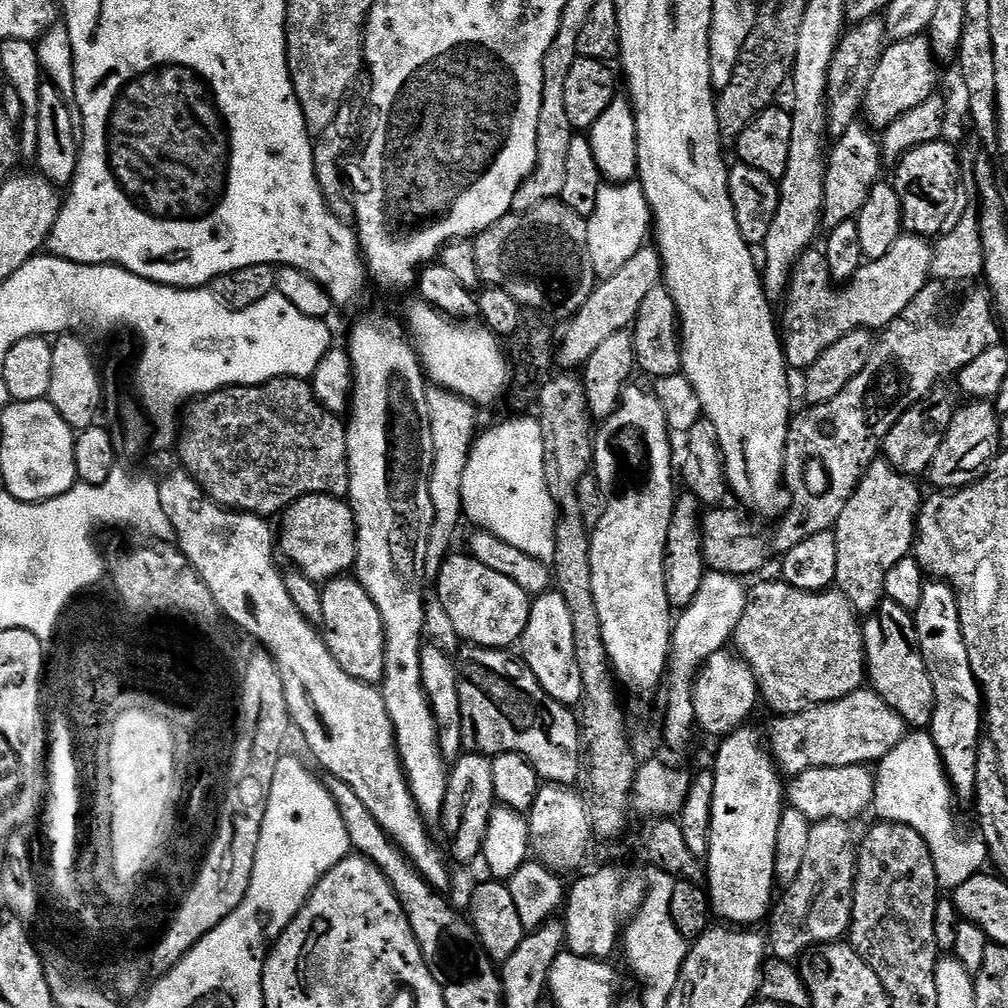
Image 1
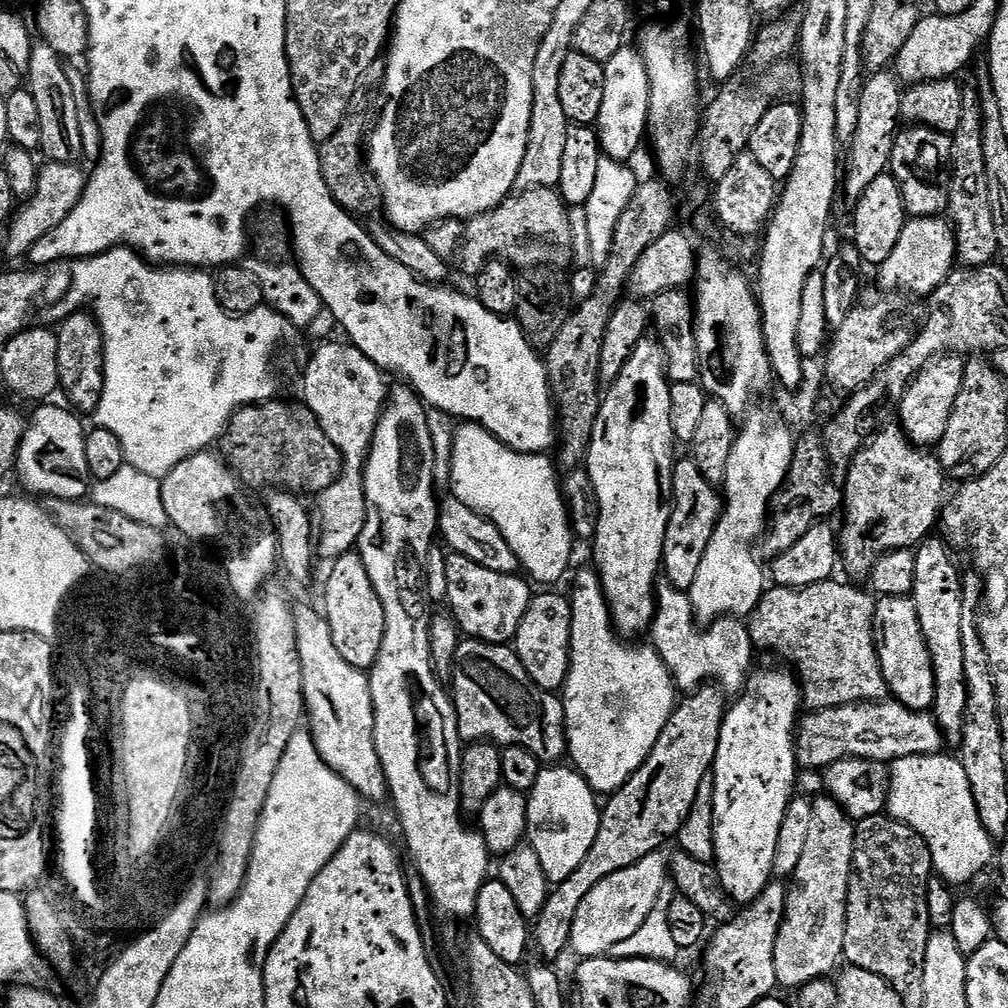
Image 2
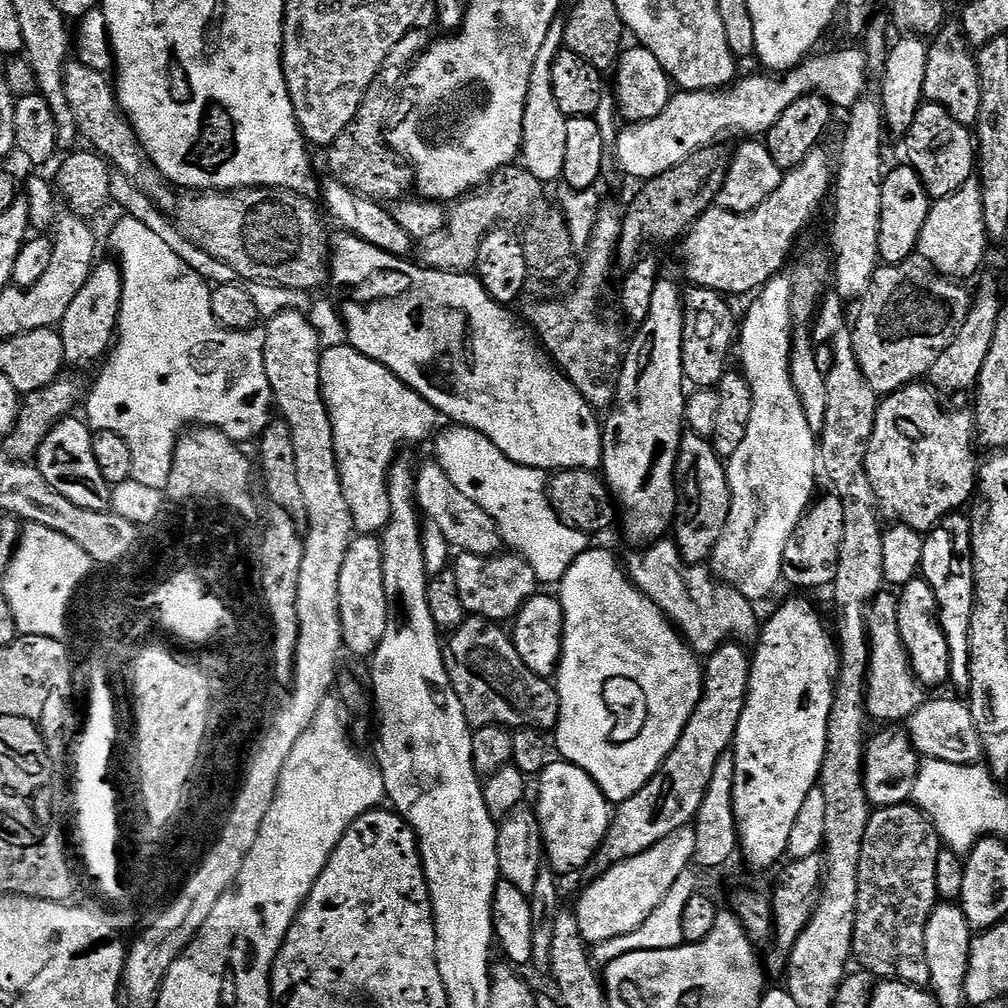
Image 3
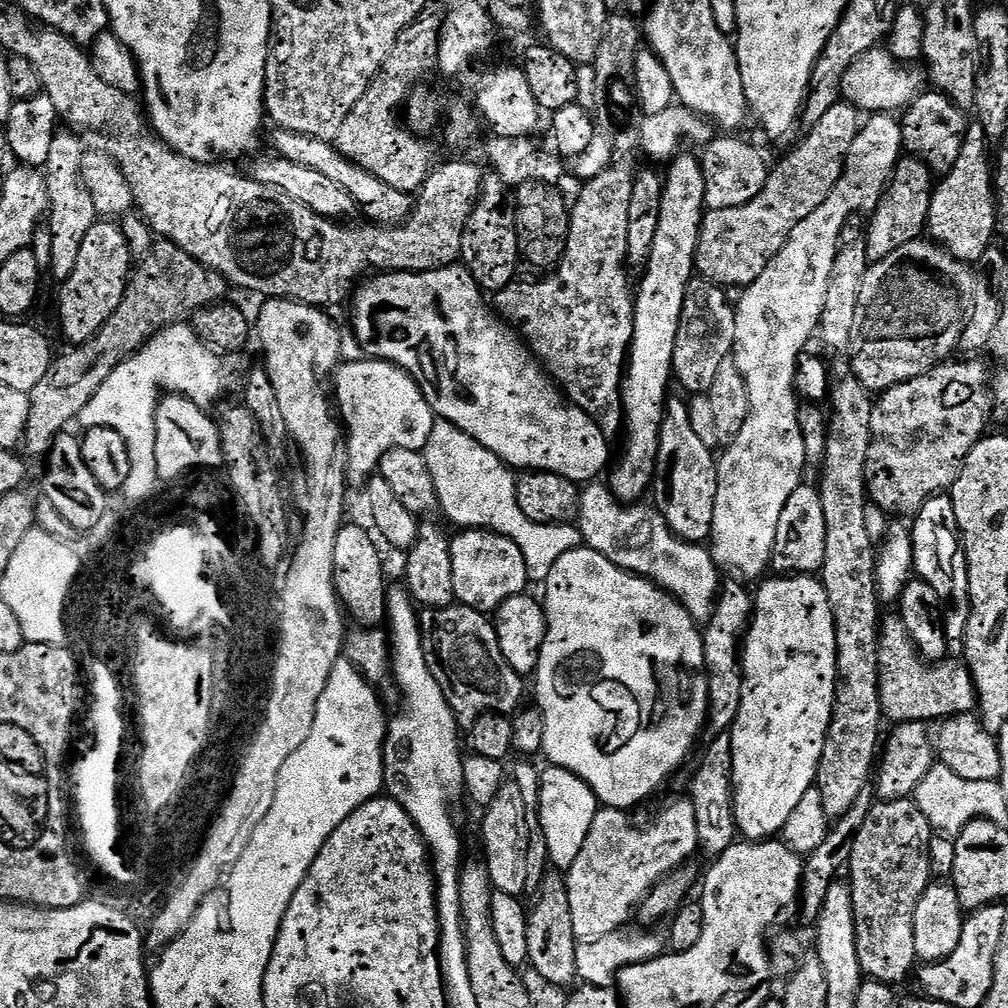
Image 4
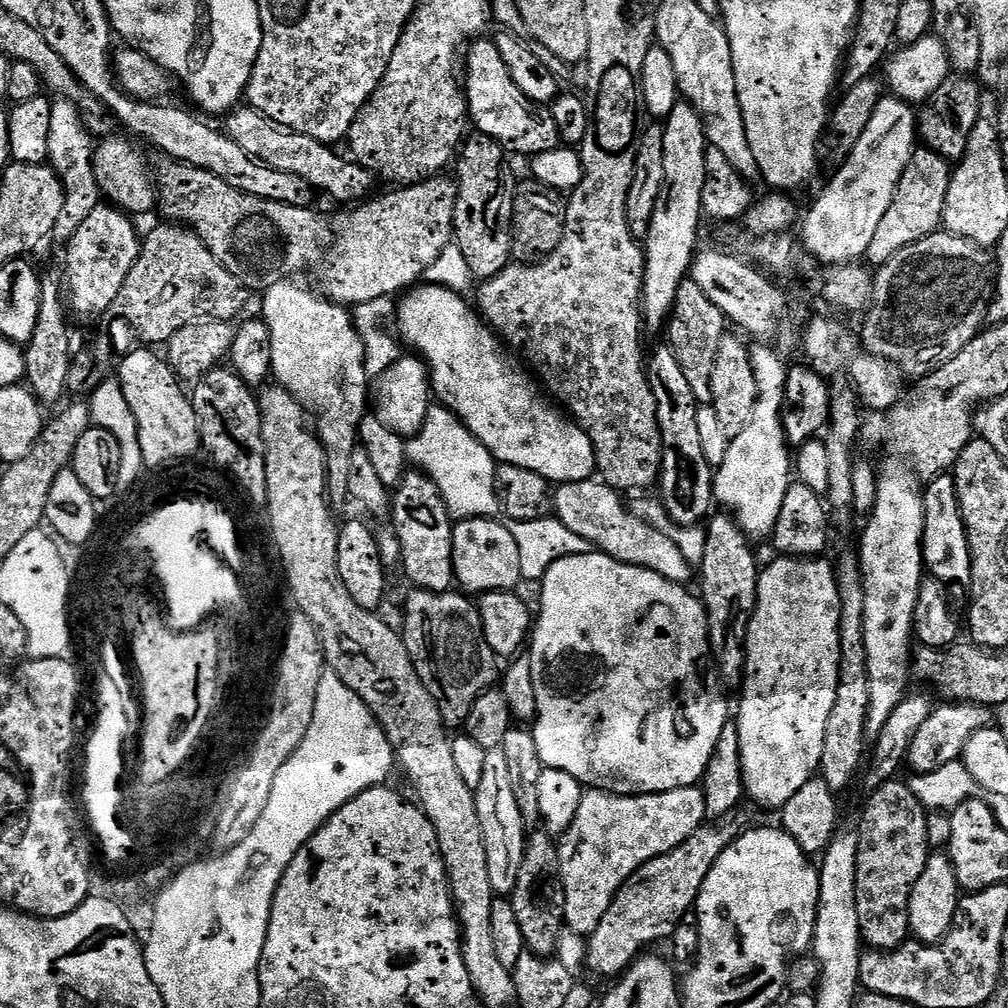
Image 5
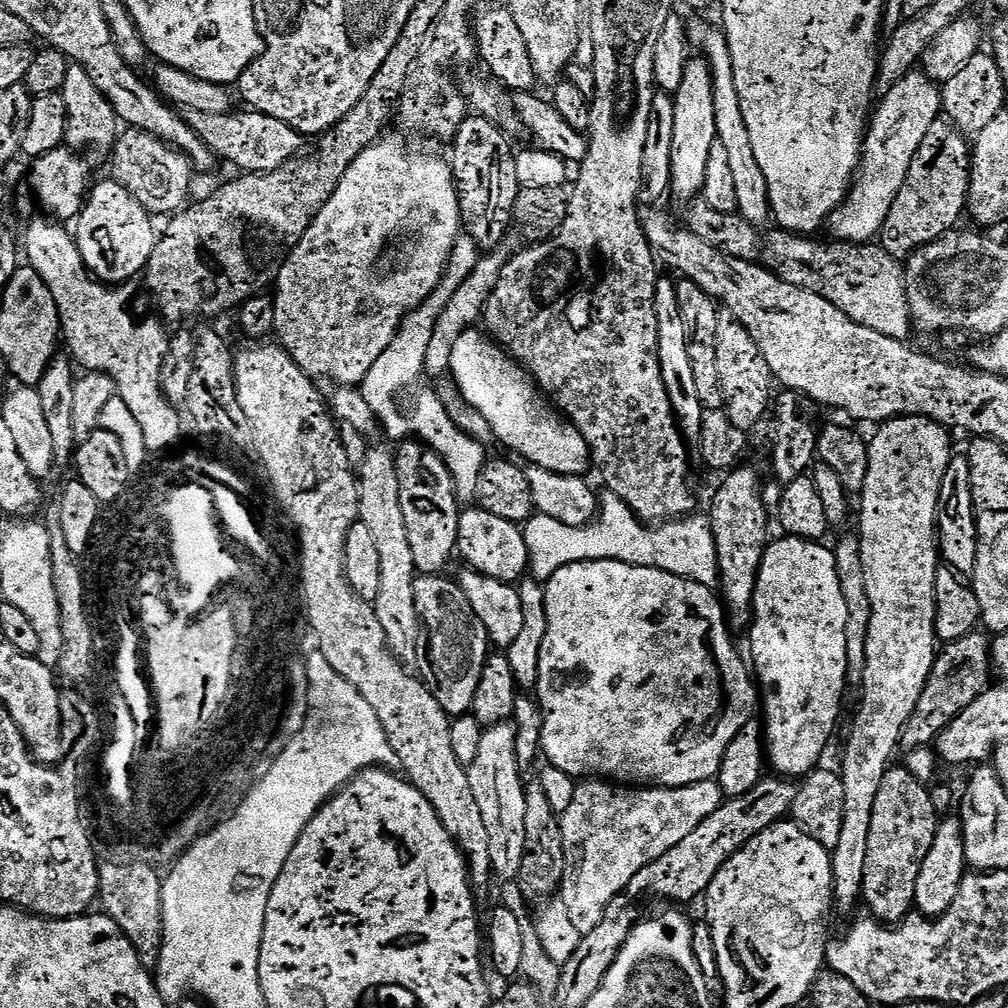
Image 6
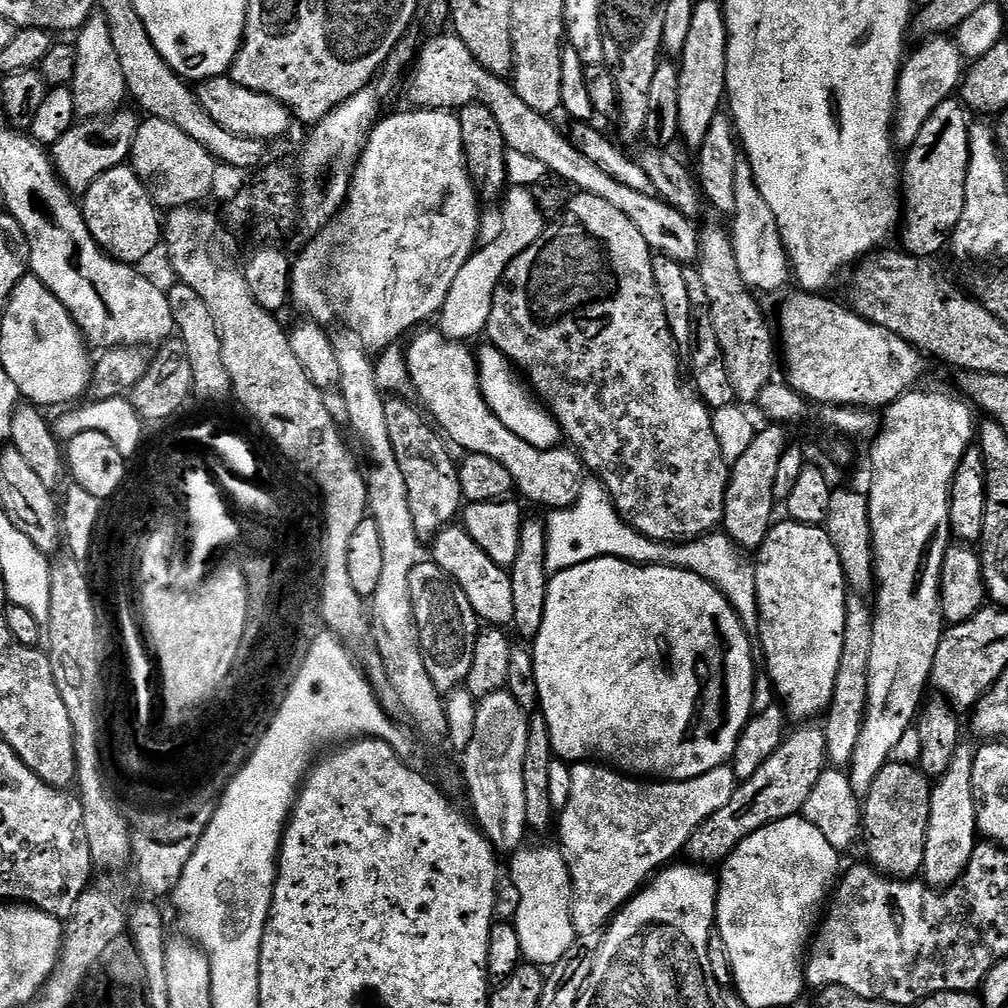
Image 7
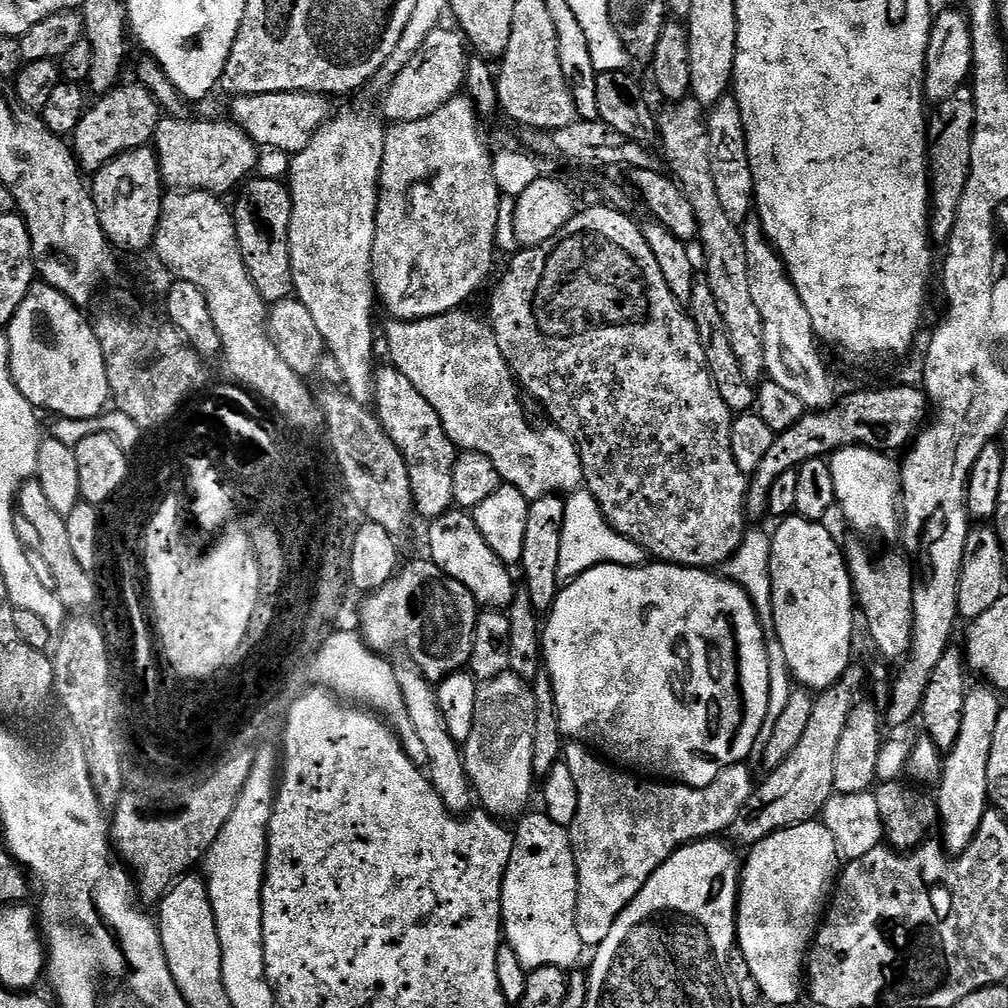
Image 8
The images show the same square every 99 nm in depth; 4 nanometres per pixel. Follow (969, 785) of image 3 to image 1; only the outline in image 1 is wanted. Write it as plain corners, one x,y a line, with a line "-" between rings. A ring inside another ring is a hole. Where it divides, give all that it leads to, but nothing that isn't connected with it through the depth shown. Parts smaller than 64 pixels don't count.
914,730
907,733
877,763
874,775
873,813
876,812
879,815
877,817
885,823
902,824
917,830
934,858
939,889
956,889
962,882
985,869
989,861
987,846
977,833
972,832
967,838
961,834
954,818
956,795
948,777
944,775
940,755
929,731

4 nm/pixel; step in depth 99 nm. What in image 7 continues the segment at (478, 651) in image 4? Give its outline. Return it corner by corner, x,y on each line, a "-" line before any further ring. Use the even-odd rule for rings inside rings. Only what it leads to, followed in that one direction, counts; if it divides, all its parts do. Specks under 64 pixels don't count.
422,560
415,565
410,572
409,588
426,673
441,694
448,694
461,687
470,674
478,635
476,611
464,591
431,560

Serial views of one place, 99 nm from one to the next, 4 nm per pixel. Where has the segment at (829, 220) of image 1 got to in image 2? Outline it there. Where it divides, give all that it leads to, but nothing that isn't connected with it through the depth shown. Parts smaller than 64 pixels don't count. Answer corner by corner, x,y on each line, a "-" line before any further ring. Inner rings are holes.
893,71
873,73
864,84
859,99
860,110
858,126
852,142
848,146
844,164
842,188
846,190
849,201
855,202
866,192
870,183
885,175
892,161
893,143
901,123
901,98
903,89
899,77

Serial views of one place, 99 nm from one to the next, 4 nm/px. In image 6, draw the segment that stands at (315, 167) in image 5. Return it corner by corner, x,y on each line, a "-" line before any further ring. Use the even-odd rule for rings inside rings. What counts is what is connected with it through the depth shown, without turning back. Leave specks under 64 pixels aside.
243,110
244,112
229,112
227,114
208,114
198,111
185,111
184,117
189,126
195,130
195,133
202,138
205,145
211,148
213,153
236,167
240,168
239,171
243,173
250,172
273,172
280,169
286,161
290,161
296,155
303,151
303,144
306,143
303,135
293,130
293,128
282,122
280,119
270,118
268,115
263,115
255,110

